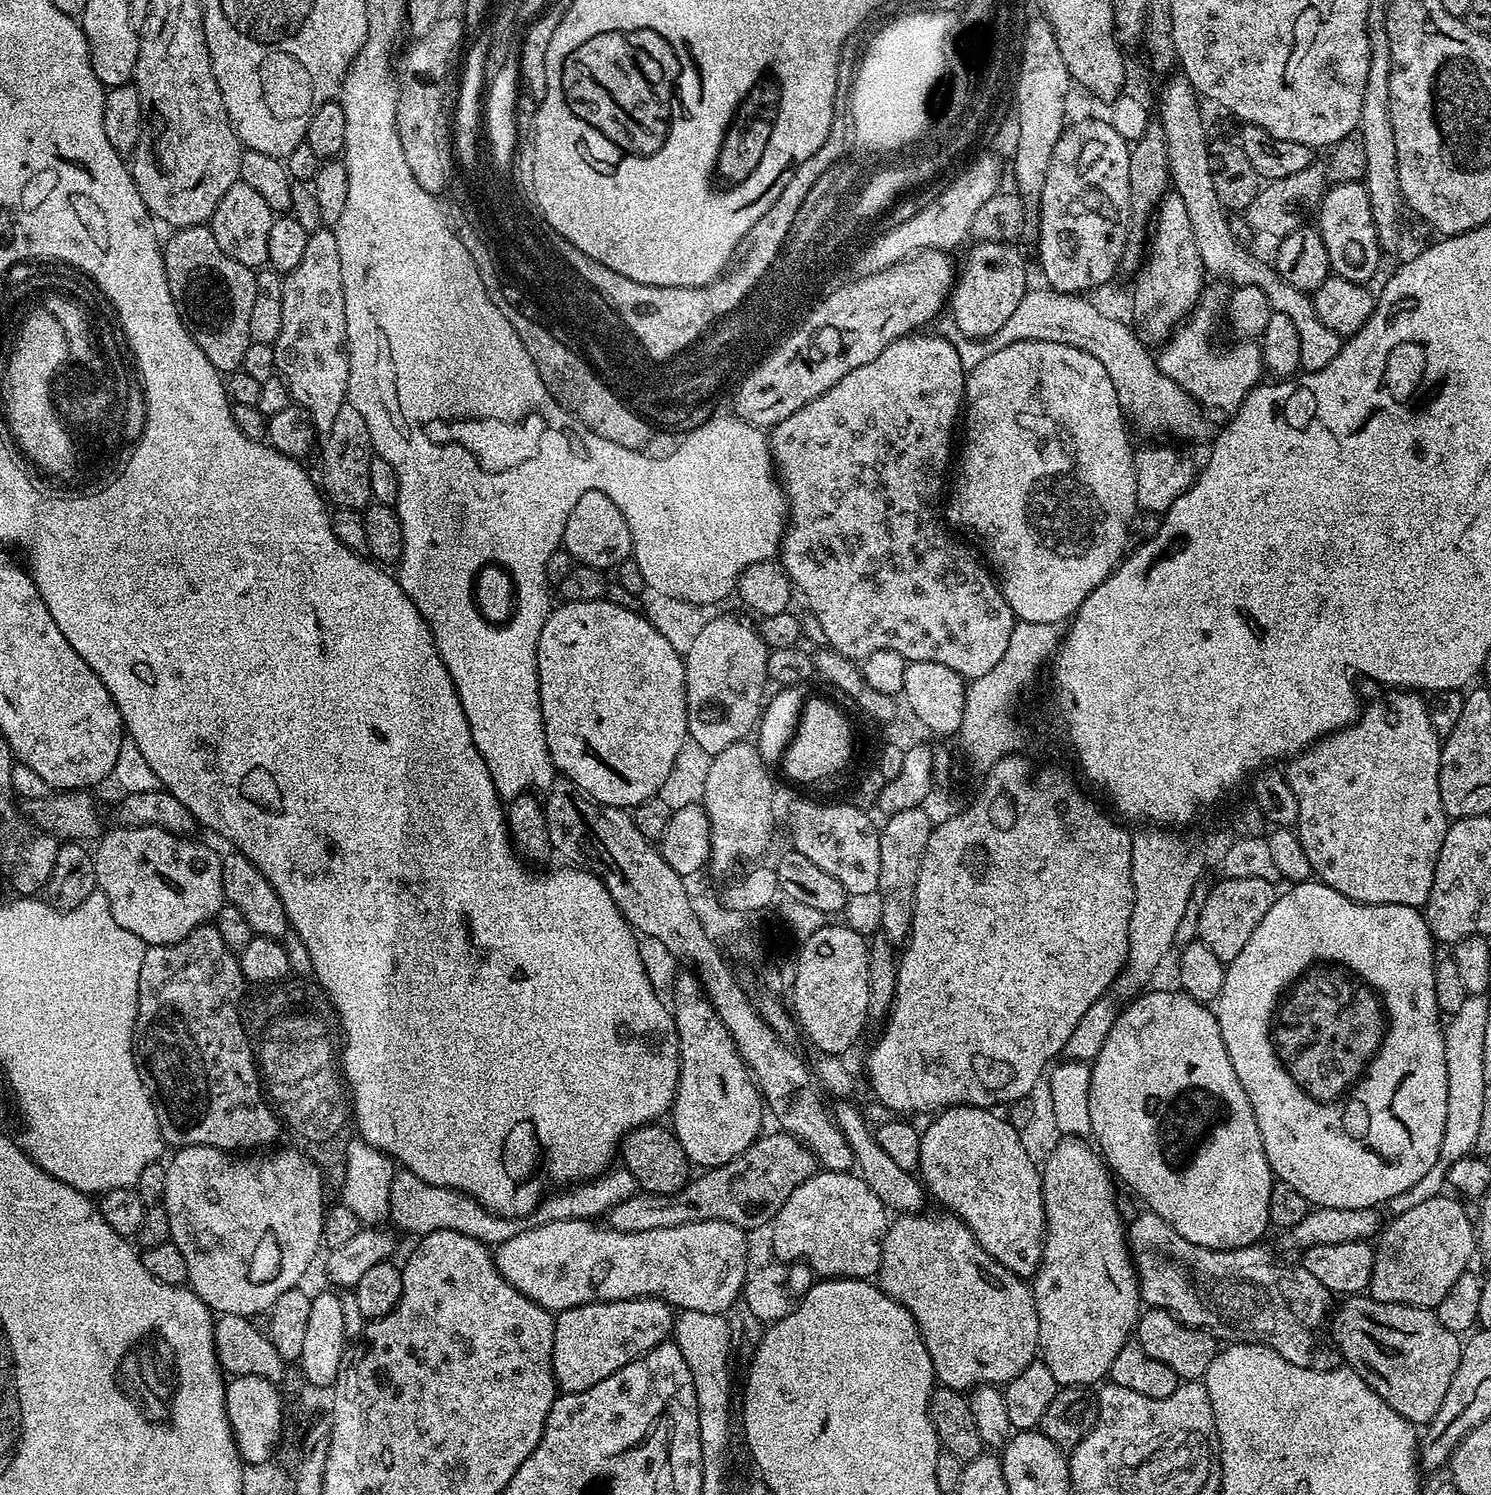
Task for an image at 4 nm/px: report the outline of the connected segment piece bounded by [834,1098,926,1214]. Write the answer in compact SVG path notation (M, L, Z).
M848 1098L841 1099L837 1108L834 1108L834 1119L842 1130L846 1142L850 1142L850 1150L858 1174L870 1186L874 1194L878 1195L878 1200L884 1204L889 1211L898 1214L916 1214L926 1201L926 1189L913 1173L902 1170L890 1157L886 1155L886 1150L878 1146L878 1138L867 1115L853 1101Z

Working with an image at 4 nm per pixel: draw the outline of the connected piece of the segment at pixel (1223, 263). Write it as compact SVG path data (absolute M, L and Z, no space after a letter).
M1176 74L1172 78L1160 92L1158 122L1165 127L1166 132L1170 184L1175 195L1180 196L1186 206L1190 230L1194 230L1194 246L1198 246L1205 273L1209 277L1221 276L1222 279L1229 280L1232 286L1258 286L1258 290L1266 294L1272 310L1286 314L1286 318L1291 318L1294 326L1298 326L1300 368L1304 372L1317 372L1330 366L1330 362L1334 362L1334 358L1340 353L1342 337L1334 334L1334 330L1330 330L1330 326L1326 326L1322 323L1322 318L1318 318L1318 310L1314 310L1314 302L1309 293L1292 286L1286 278L1279 275L1271 263L1263 264L1254 253L1236 245L1236 236L1228 225L1229 217L1222 202L1218 202L1218 190L1214 190L1208 153L1210 135L1204 129L1204 120L1200 117L1201 101L1198 93L1184 75Z

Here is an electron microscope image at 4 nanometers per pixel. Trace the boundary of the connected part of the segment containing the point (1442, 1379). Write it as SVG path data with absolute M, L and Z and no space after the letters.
M1352 1294L1341 1300L1331 1313L1330 1328L1332 1324L1335 1351L1344 1355L1343 1363L1353 1368L1390 1410L1402 1414L1413 1426L1431 1424L1446 1390L1450 1390L1450 1378L1458 1370L1461 1337L1446 1330L1430 1308L1378 1302L1367 1294Z

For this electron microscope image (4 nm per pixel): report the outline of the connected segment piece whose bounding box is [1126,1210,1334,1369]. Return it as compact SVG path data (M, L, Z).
M1141 1210L1126 1228L1128 1238L1128 1250L1132 1254L1132 1263L1136 1265L1136 1277L1140 1280L1140 1299L1148 1308L1164 1308L1171 1316L1176 1317L1182 1324L1187 1324L1190 1328L1198 1328L1208 1333L1209 1336L1216 1337L1220 1342L1231 1342L1234 1344L1265 1344L1268 1348L1272 1348L1278 1354L1282 1354L1282 1358L1286 1358L1286 1362L1294 1362L1294 1366L1302 1366L1303 1368L1331 1368L1334 1360L1333 1353L1320 1352L1320 1327L1325 1327L1326 1321L1330 1316L1330 1304L1328 1308L1328 1299L1330 1293L1326 1286L1322 1286L1322 1282L1318 1282L1318 1278L1314 1278L1314 1274L1310 1274L1303 1266L1291 1268L1288 1264L1276 1264L1276 1260L1270 1253L1264 1249L1264 1246L1253 1246L1250 1248L1235 1248L1234 1250L1214 1250L1206 1246L1198 1246L1194 1242L1186 1242L1186 1238L1182 1238L1182 1234L1178 1234L1178 1230L1174 1230L1174 1226L1170 1226L1162 1218L1158 1218L1158 1214Z

